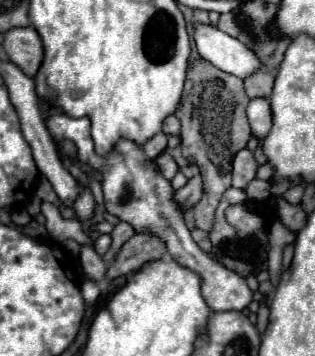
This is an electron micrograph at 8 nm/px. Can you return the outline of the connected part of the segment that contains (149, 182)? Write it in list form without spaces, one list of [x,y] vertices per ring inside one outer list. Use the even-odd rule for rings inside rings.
[[[40,102],[40,110],[44,114],[44,122],[46,122],[48,132],[52,134],[52,140],[56,144],[60,144],[64,140],[72,142],[76,146],[76,162],[86,164],[100,174],[106,212],[128,222],[138,234],[152,234],[152,236],[160,238],[166,244],[168,254],[178,264],[200,274],[204,280],[202,294],[214,312],[244,310],[252,302],[252,292],[250,292],[246,280],[242,276],[238,276],[236,272],[214,262],[192,240],[192,234],[184,222],[184,210],[182,210],[180,202],[176,202],[176,198],[174,198],[176,190],[172,188],[170,180],[166,180],[162,176],[158,164],[154,160],[146,158],[142,146],[138,146],[134,140],[120,138],[108,156],[100,156],[94,150],[94,140],[90,136],[90,120],[88,118],[70,118],[68,114],[62,112],[62,108],[48,104],[48,102]]]

